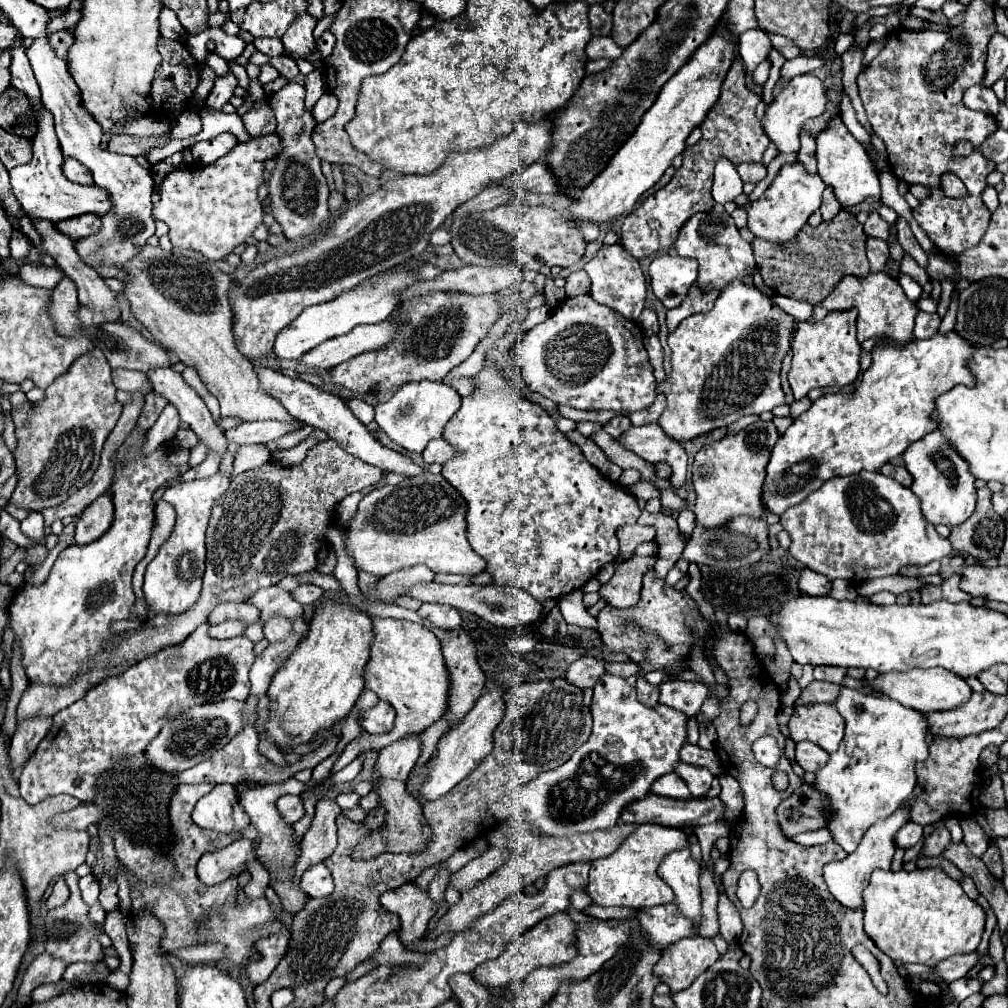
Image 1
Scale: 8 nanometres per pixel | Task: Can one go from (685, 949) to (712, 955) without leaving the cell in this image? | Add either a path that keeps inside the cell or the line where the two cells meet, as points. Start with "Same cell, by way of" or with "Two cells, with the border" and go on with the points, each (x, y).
Same cell, by way of (694, 950)

